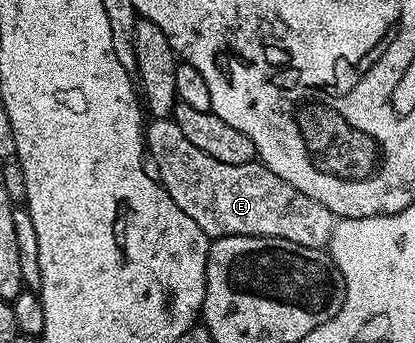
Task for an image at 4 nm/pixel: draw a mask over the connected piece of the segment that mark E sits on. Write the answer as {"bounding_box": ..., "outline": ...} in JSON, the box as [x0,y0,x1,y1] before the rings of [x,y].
{"bounding_box":[144,117,337,248],"outline":[[[171,117],[167,119],[152,119],[147,124],[144,141],[146,155],[158,165],[158,173],[155,178],[160,186],[170,193],[174,205],[186,213],[186,217],[192,218],[198,229],[208,235],[209,240],[221,239],[227,235],[265,235],[266,237],[278,237],[286,241],[294,241],[294,245],[306,245],[307,247],[327,248],[332,230],[336,224],[337,216],[326,209],[326,205],[318,205],[314,197],[306,197],[306,193],[298,193],[294,185],[282,181],[278,173],[270,173],[264,164],[253,161],[246,165],[226,165],[210,157],[210,153],[202,153],[190,141],[186,141],[182,129]]]}

